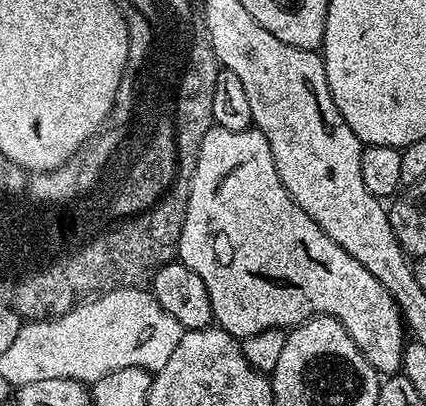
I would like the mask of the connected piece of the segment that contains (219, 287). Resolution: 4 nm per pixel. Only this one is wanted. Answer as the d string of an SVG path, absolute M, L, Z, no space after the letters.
M212 126L209 132L205 132L205 140L201 140L201 152L197 156L197 168L193 172L193 180L189 188L189 208L185 208L185 224L181 224L181 240L179 241L178 261L185 263L201 280L205 280L205 288L209 292L209 304L214 325L221 330L228 330L237 339L248 338L257 332L265 332L276 328L294 328L306 322L309 316L328 314L330 318L336 318L353 336L353 344L369 360L371 367L379 371L380 375L390 376L403 365L403 348L405 345L405 323L403 315L399 312L399 306L393 300L393 296L373 276L373 272L365 272L345 248L341 248L321 229L313 219L306 214L300 206L289 196L285 184L277 176L277 168L273 164L273 152L269 148L269 140L257 129L230 130L220 126Z

